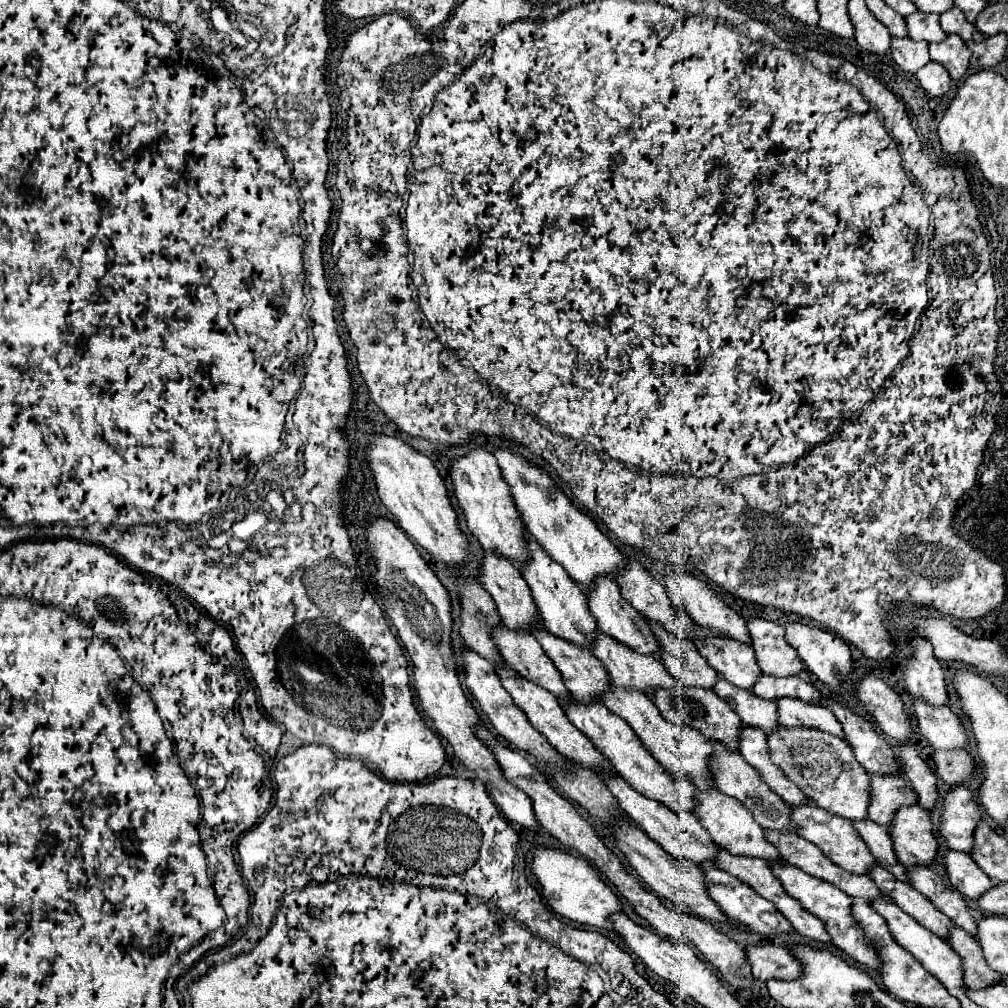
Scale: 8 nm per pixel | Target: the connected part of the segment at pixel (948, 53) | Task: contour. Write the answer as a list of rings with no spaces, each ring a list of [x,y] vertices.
[[[950,34],[948,40],[930,44],[930,58],[938,64],[942,64],[952,80],[960,80],[968,70],[970,50],[964,44],[964,40],[958,34]]]

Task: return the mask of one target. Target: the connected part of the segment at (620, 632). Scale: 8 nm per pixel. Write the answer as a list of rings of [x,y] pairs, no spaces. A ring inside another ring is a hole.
[[[600,578],[596,580],[594,584],[594,590],[592,592],[586,592],[588,596],[588,602],[590,602],[590,612],[596,616],[598,620],[598,630],[612,636],[614,640],[622,642],[624,646],[632,648],[634,652],[638,654],[646,654],[646,656],[656,656],[660,652],[660,642],[658,638],[654,636],[654,632],[650,632],[650,626],[646,622],[646,618],[640,620],[640,612],[634,610],[620,594],[620,588],[614,580],[608,580],[608,578]]]

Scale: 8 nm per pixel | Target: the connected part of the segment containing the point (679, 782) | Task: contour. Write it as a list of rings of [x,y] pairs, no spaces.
[[[574,702],[574,706],[564,708],[566,716],[574,722],[574,726],[584,732],[592,744],[616,766],[616,772],[634,788],[638,790],[638,794],[648,796],[650,800],[658,800],[660,804],[672,808],[674,812],[680,814],[688,814],[694,812],[694,792],[696,786],[690,782],[688,776],[676,776],[672,778],[652,756],[650,752],[642,746],[642,742],[638,740],[638,736],[634,734],[634,730],[620,718],[614,716],[604,704],[596,702],[596,704],[582,704],[582,702]]]

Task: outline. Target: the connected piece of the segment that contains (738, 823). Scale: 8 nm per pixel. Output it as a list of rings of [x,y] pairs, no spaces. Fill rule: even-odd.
[[[708,790],[708,792],[698,792],[696,794],[696,816],[700,818],[702,826],[710,832],[712,840],[728,850],[730,854],[734,856],[752,856],[752,858],[762,858],[766,862],[778,862],[782,860],[780,852],[776,846],[772,846],[768,840],[766,840],[766,832],[760,824],[756,824],[756,820],[750,816],[750,812],[736,800],[736,798],[730,798],[718,790]]]

